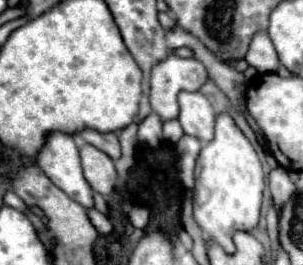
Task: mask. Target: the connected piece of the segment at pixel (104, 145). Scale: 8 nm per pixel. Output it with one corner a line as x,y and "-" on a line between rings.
85,129
79,133
89,145
95,145
99,151
107,153
113,161
121,157
121,147
119,147
119,133
97,133
91,129

